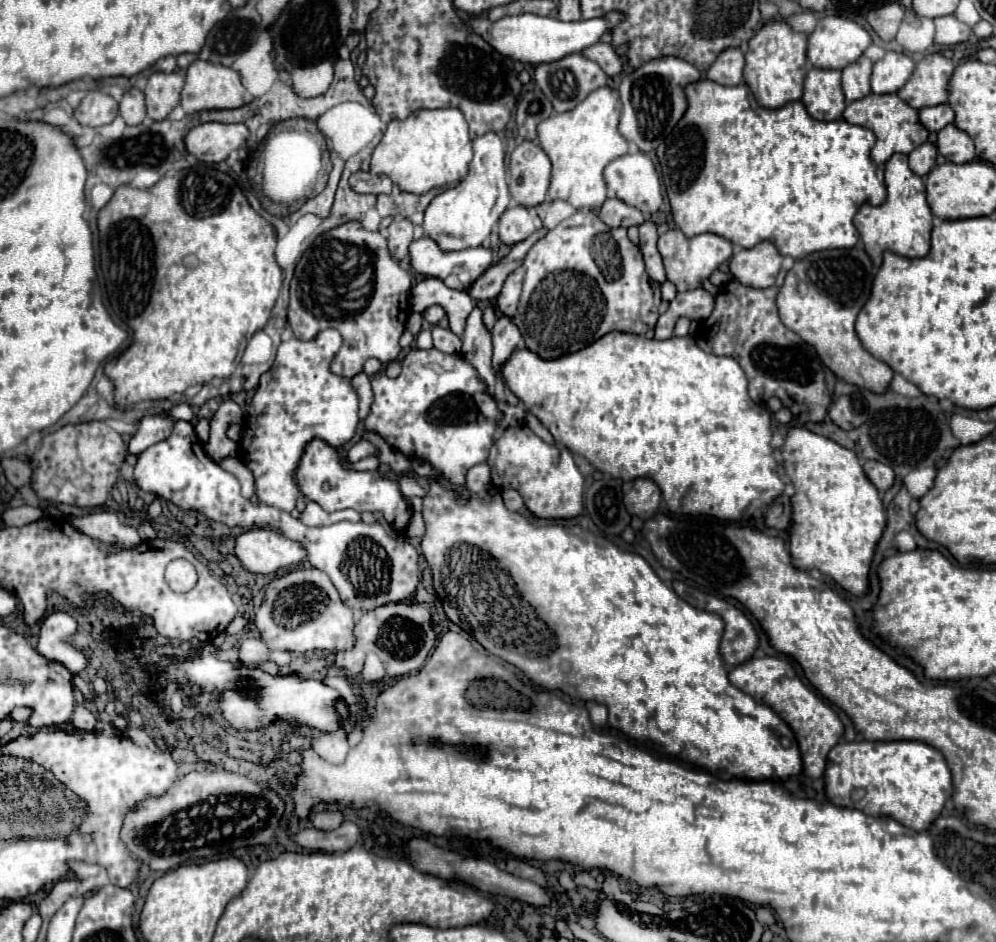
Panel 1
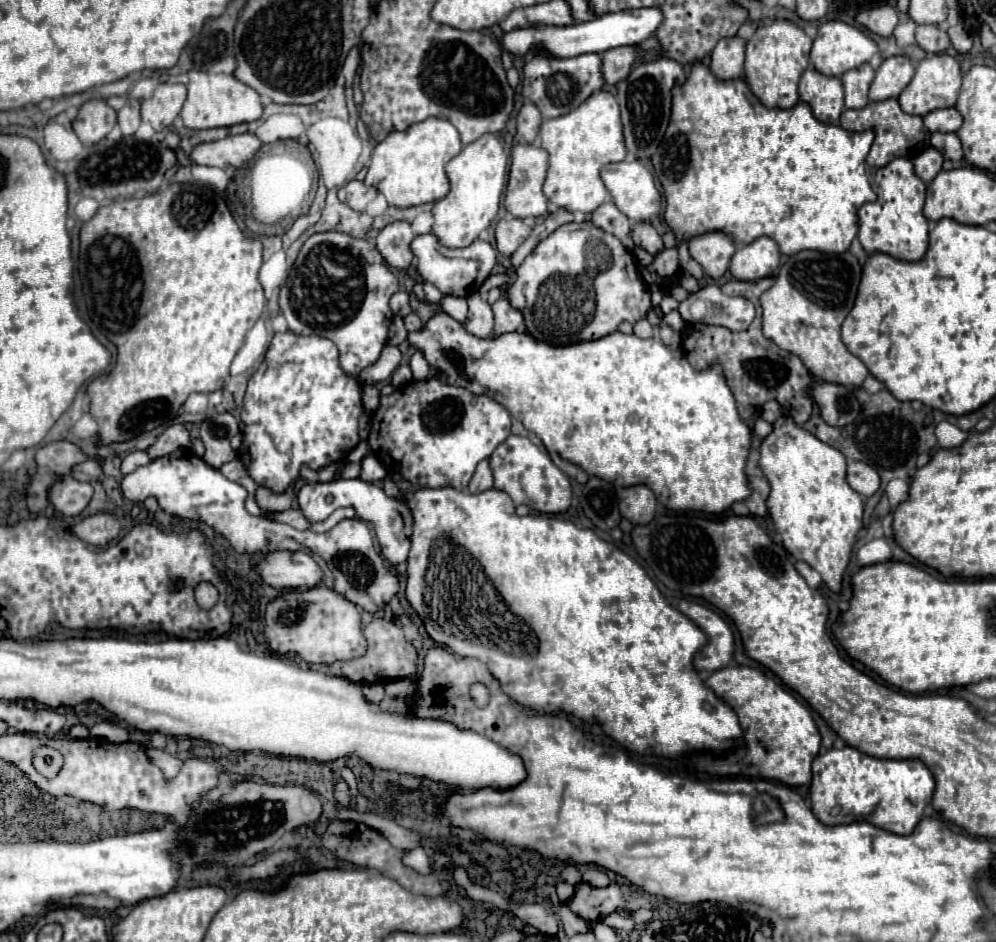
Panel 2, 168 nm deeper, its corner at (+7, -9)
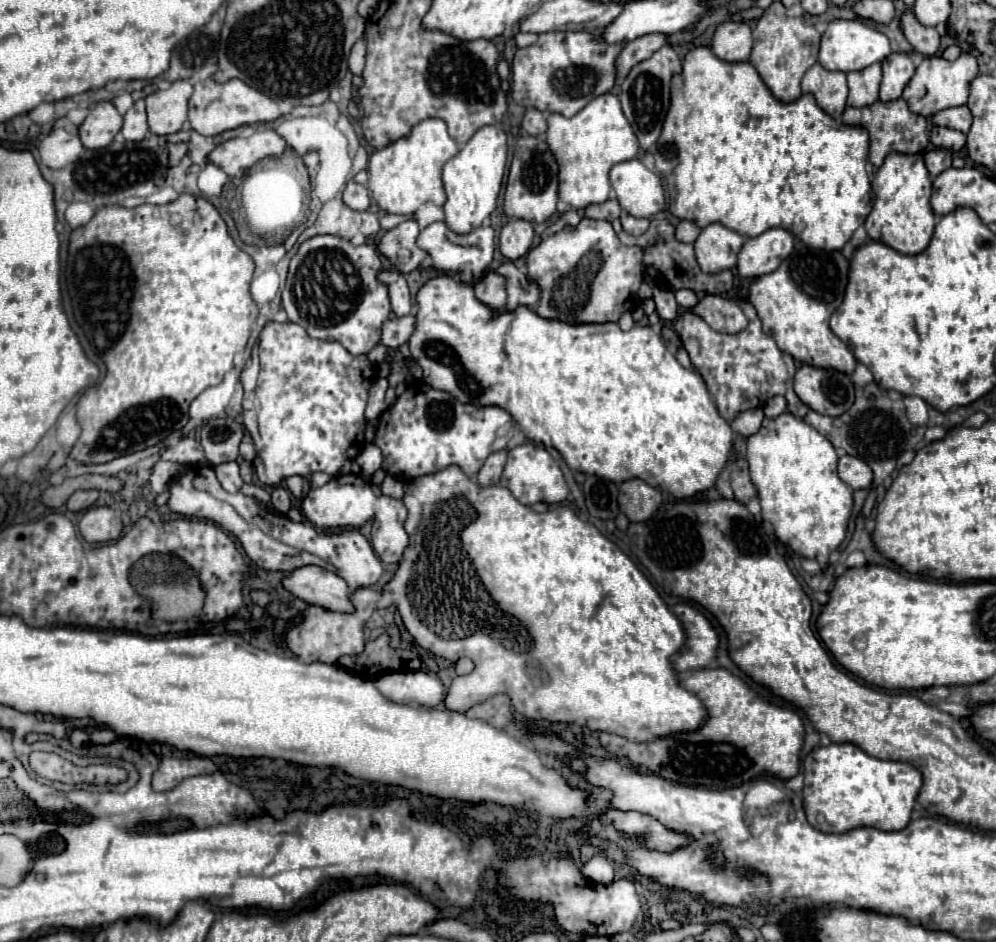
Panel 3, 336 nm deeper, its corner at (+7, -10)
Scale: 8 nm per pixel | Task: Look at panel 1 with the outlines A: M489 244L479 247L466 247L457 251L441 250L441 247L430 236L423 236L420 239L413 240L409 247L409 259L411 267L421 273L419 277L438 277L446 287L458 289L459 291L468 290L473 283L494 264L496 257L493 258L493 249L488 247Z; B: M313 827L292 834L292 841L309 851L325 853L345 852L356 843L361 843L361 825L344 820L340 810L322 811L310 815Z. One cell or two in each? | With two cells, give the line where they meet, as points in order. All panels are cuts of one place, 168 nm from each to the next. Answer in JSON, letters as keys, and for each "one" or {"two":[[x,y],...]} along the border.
{"A":"one","B":{"two":[[344,821],[329,830],[312,827]]}}

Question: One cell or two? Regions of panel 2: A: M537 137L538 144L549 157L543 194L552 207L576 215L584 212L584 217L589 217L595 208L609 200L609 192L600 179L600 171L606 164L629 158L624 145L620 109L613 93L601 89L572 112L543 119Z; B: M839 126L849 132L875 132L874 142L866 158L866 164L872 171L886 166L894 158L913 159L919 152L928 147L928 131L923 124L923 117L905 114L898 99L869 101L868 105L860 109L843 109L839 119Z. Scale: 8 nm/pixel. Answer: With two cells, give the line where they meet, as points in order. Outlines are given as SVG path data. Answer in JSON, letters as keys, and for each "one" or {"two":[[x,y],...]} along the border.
{"A":"one","B":"one"}

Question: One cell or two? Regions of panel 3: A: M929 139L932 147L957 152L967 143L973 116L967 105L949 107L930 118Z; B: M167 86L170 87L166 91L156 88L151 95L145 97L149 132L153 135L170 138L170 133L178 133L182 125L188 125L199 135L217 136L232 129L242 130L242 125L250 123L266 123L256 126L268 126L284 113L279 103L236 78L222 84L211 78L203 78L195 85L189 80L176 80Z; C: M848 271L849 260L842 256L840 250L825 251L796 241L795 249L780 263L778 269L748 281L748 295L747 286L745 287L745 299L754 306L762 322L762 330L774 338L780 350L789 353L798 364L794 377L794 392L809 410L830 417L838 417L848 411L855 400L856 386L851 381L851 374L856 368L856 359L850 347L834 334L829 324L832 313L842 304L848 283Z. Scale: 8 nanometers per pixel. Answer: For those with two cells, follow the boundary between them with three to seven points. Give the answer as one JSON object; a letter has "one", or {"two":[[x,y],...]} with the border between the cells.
{"A":{"two":[[931,125],[948,126],[966,134]]},"B":{"two":[[193,85],[193,90],[188,99],[187,124]]},"C":{"two":[[798,365],[801,362],[806,362],[822,367],[840,369],[850,374]]}}

